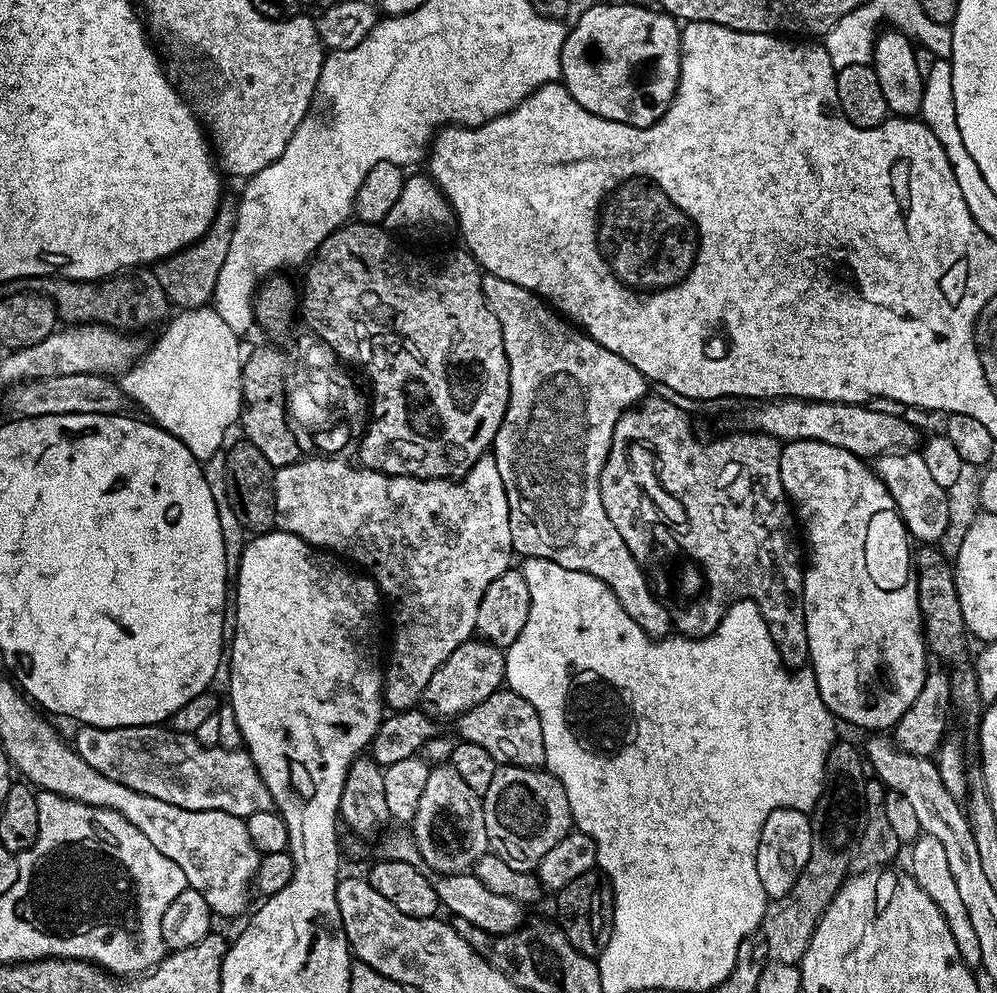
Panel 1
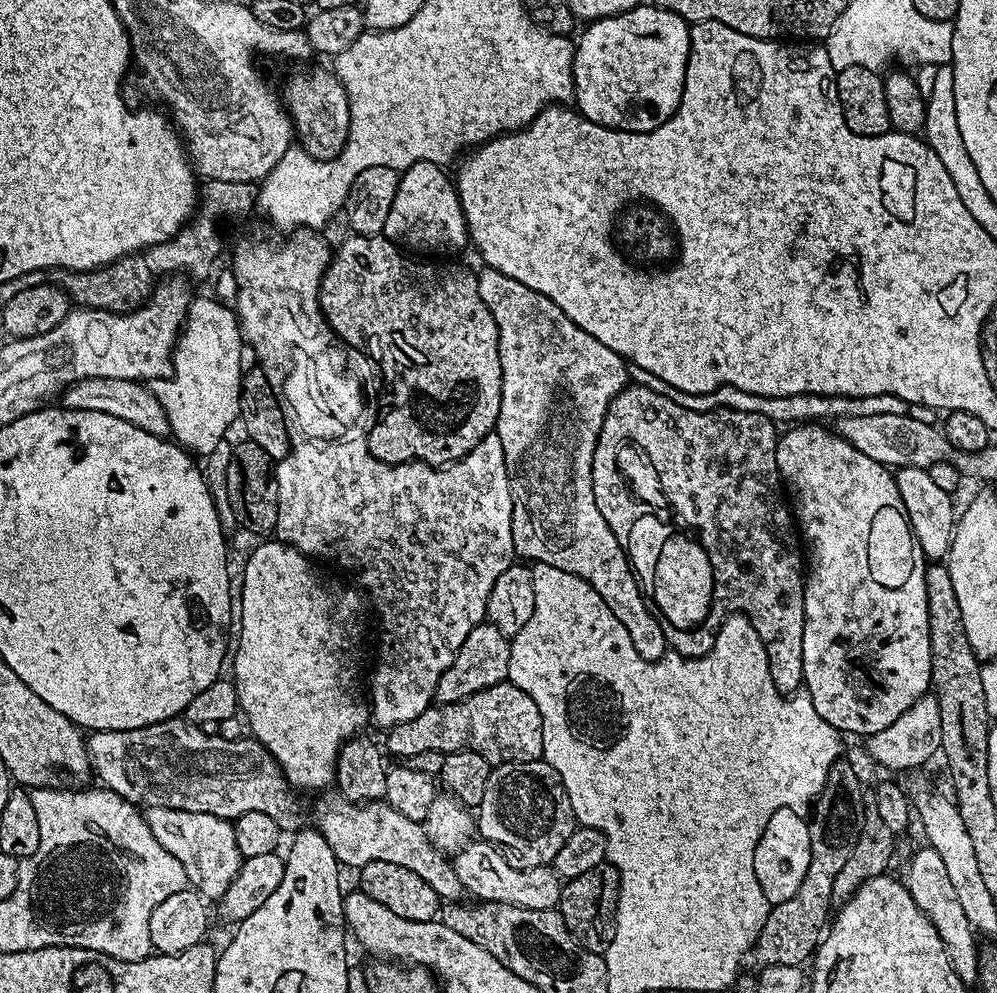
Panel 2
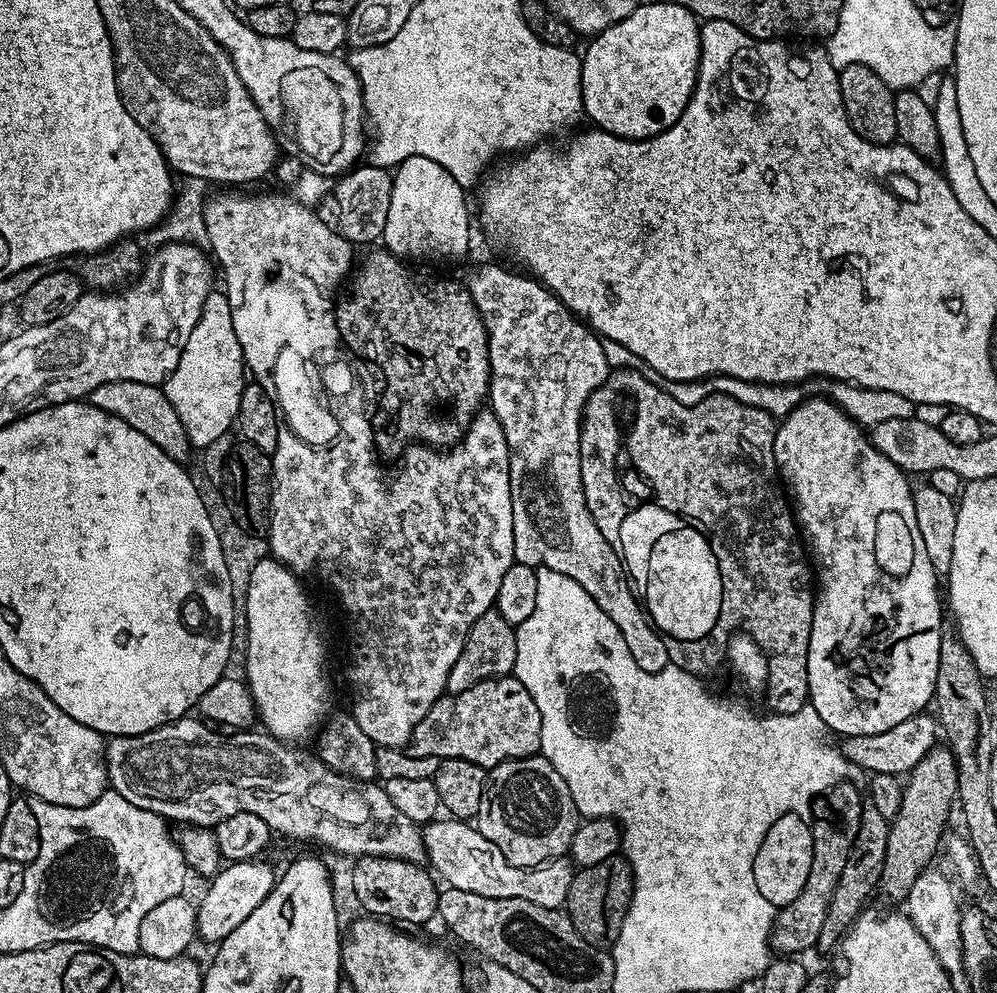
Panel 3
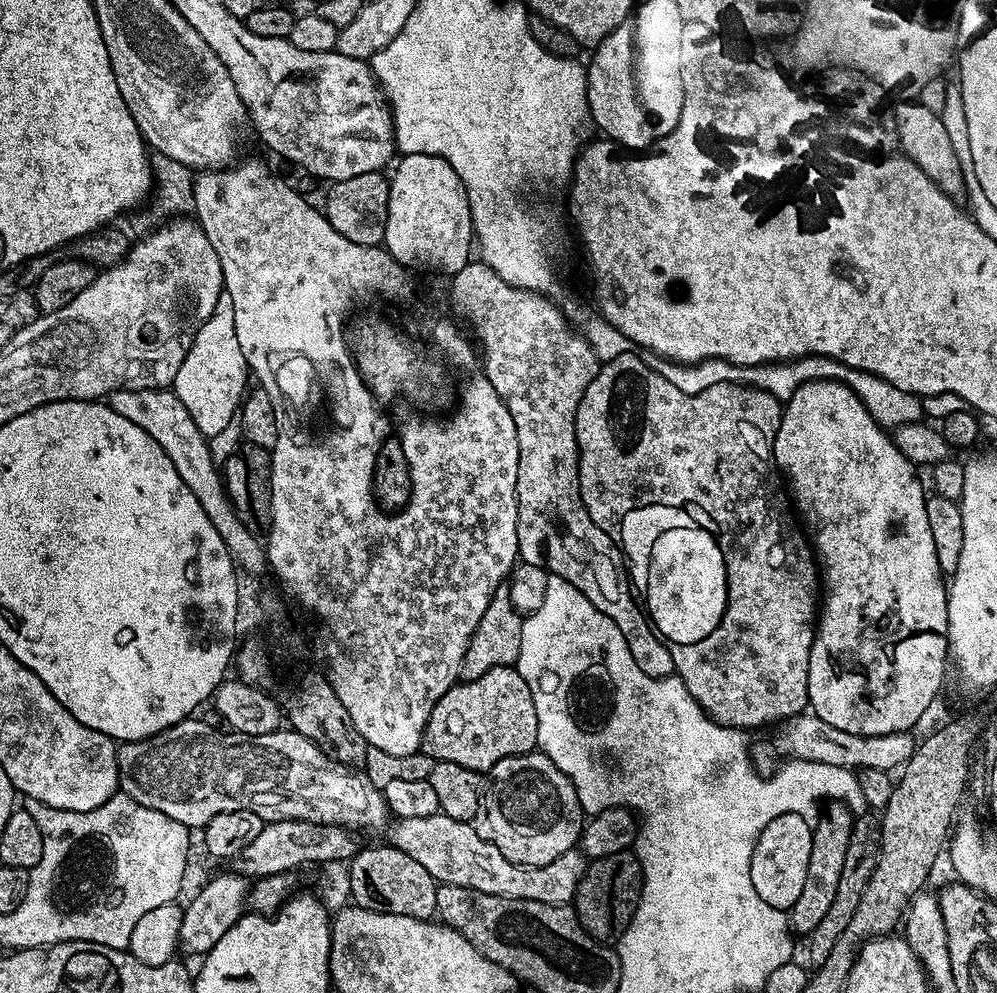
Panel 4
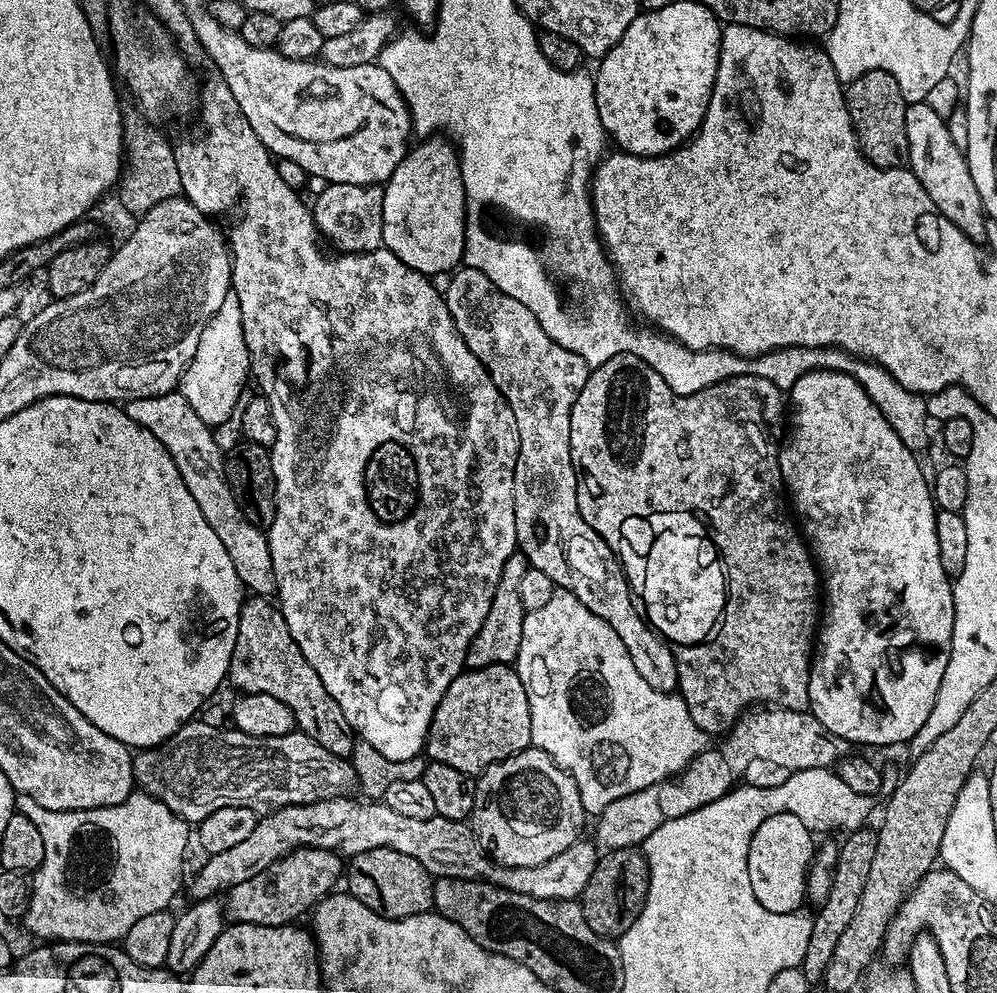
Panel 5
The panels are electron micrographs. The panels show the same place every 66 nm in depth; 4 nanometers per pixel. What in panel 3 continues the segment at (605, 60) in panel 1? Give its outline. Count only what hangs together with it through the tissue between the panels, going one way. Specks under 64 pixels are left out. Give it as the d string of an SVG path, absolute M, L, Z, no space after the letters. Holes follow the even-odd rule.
M641 2L628 17L591 37L587 44L580 62L582 102L585 117L592 119L599 131L627 140L648 140L678 122L696 88L696 71L700 69L700 24L690 9L674 2Z

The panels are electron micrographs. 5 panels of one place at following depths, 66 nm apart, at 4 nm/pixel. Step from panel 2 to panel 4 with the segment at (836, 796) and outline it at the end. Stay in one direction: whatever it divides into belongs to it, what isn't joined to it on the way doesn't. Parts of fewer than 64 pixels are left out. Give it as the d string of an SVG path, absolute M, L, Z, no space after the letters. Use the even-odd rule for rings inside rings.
M832 802L828 809L819 813L812 829L812 849L810 850L810 870L806 882L802 885L802 894L790 910L790 927L793 933L811 934L814 926L826 918L830 905L834 903L834 894L838 891L838 881L842 878L842 866L846 862L846 846L850 846L850 830L854 813L845 804Z

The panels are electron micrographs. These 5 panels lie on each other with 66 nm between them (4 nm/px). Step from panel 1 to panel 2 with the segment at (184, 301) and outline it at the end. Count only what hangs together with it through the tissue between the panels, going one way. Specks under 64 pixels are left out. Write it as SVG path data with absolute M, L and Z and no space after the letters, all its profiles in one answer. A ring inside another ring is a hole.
M217 179L204 180L198 188L198 209L184 228L178 232L175 238L164 243L156 243L141 253L143 262L149 267L153 277L162 278L180 274L180 271L187 272L192 278L204 278L212 270L218 256L222 252L222 236L218 228L220 221L226 218L238 218L246 215L250 210L256 208L257 198L260 197L260 185L258 182L225 182Z

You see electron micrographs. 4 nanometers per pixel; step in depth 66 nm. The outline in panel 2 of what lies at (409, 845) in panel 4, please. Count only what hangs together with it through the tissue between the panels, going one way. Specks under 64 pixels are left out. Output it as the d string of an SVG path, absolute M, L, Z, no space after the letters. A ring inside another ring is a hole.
M473 842L466 845L461 852L455 853L454 867L465 893L477 901L513 904L530 910L555 909L559 905L562 880L555 867L511 868L492 844Z

